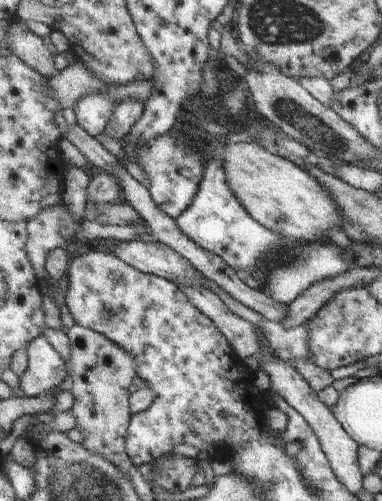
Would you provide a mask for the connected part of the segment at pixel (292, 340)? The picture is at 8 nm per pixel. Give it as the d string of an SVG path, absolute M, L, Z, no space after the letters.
M227 294L220 297L222 304L245 321L252 323L259 333L266 340L268 348L272 350L272 354L276 358L280 358L282 362L290 360L307 360L308 356L308 321L304 322L298 328L282 328L276 322L270 322L266 318L262 318L260 314L250 310L248 307L236 302Z

